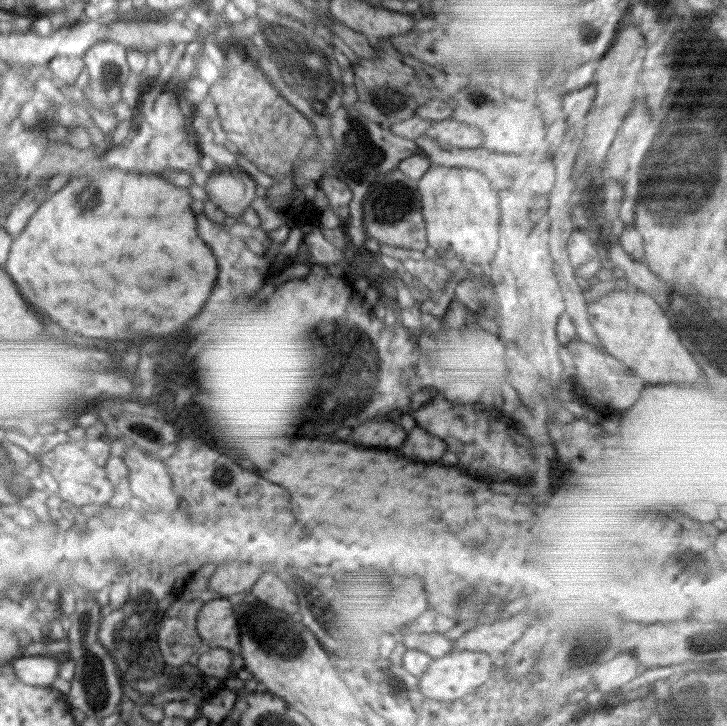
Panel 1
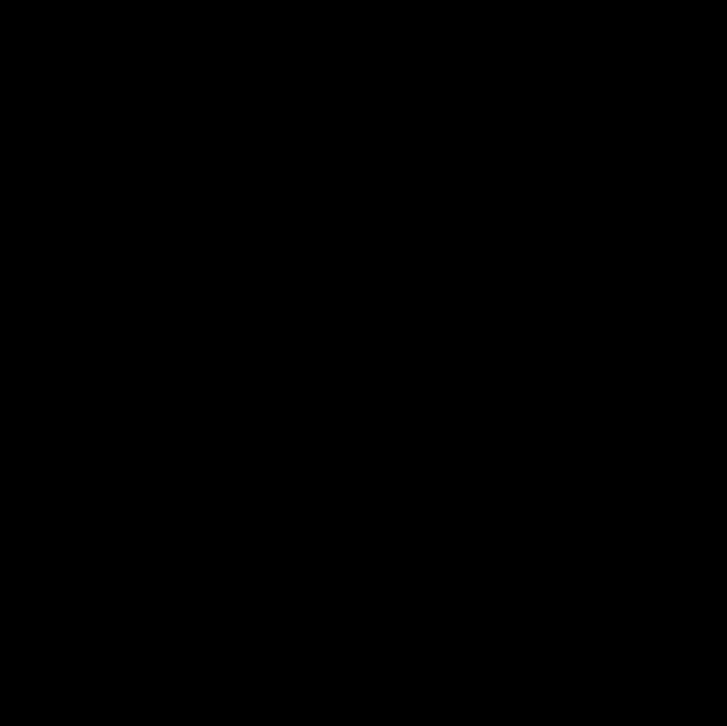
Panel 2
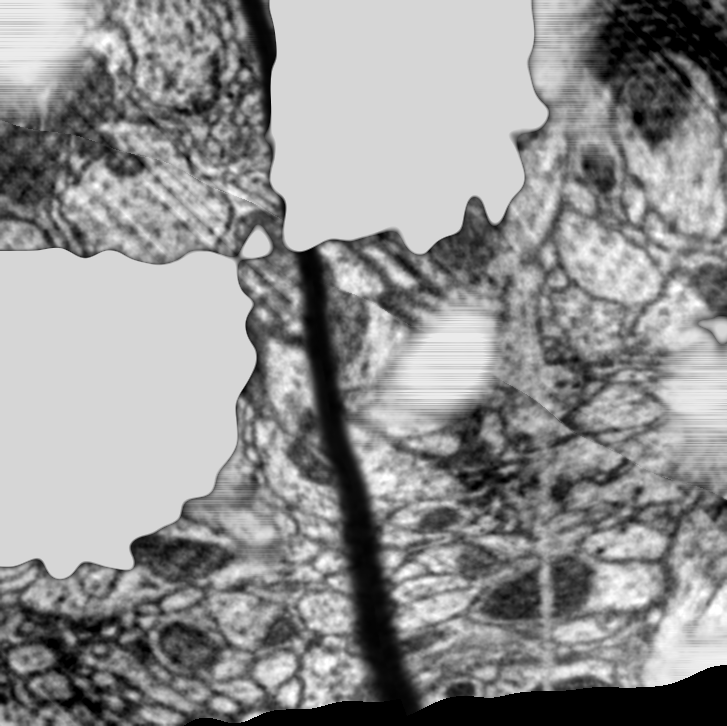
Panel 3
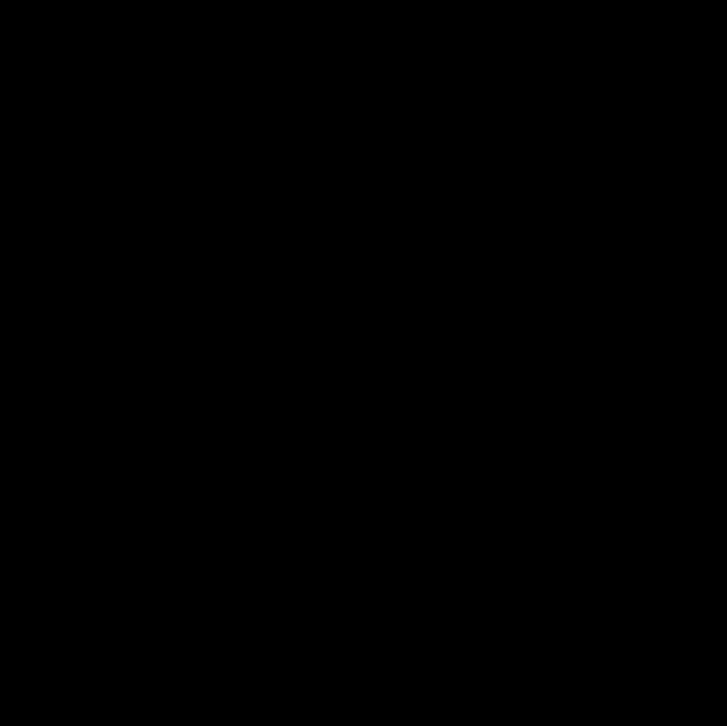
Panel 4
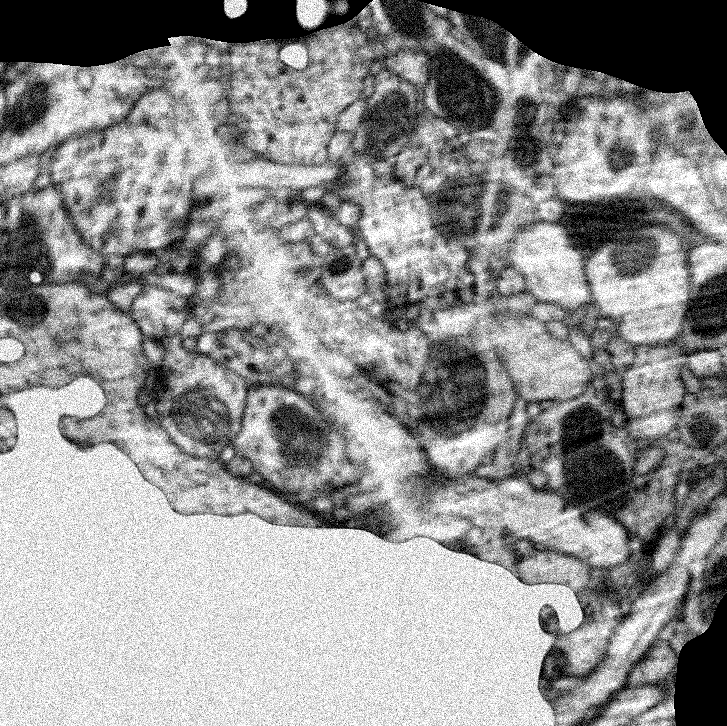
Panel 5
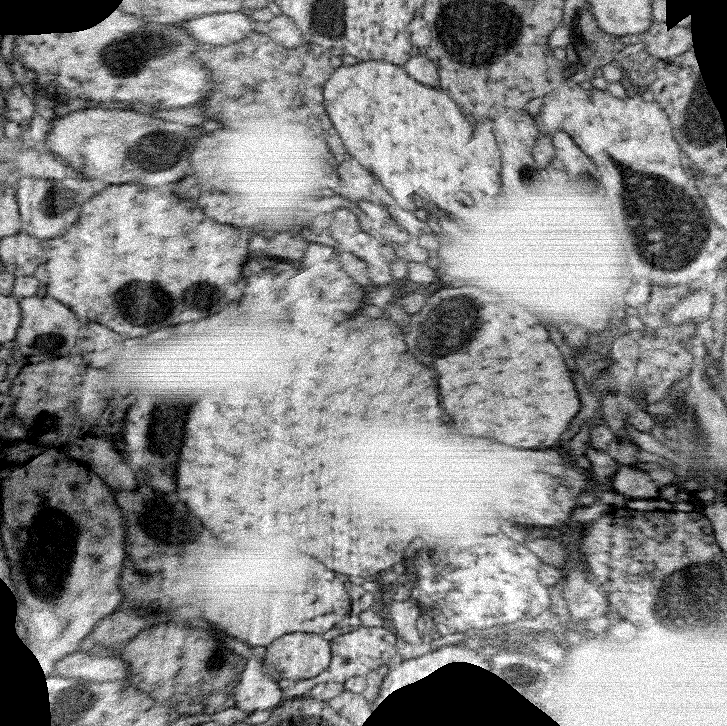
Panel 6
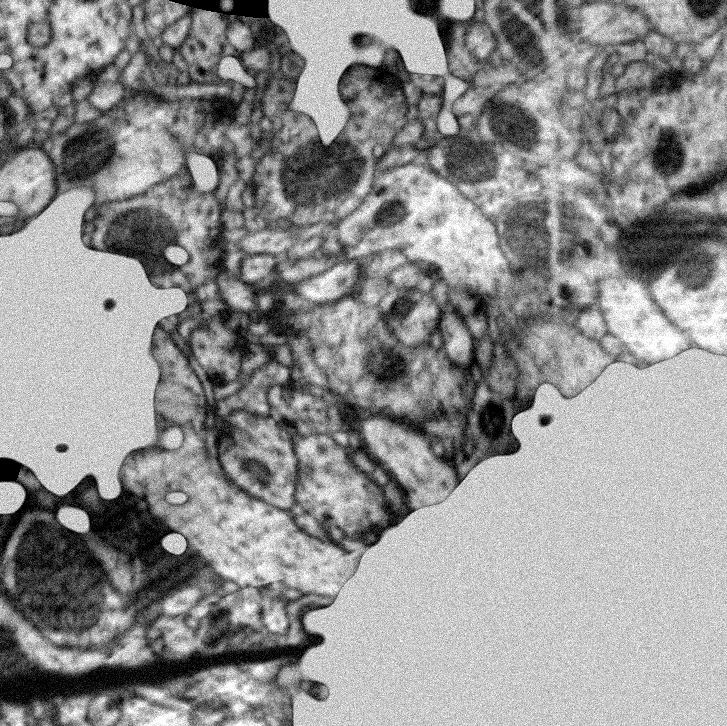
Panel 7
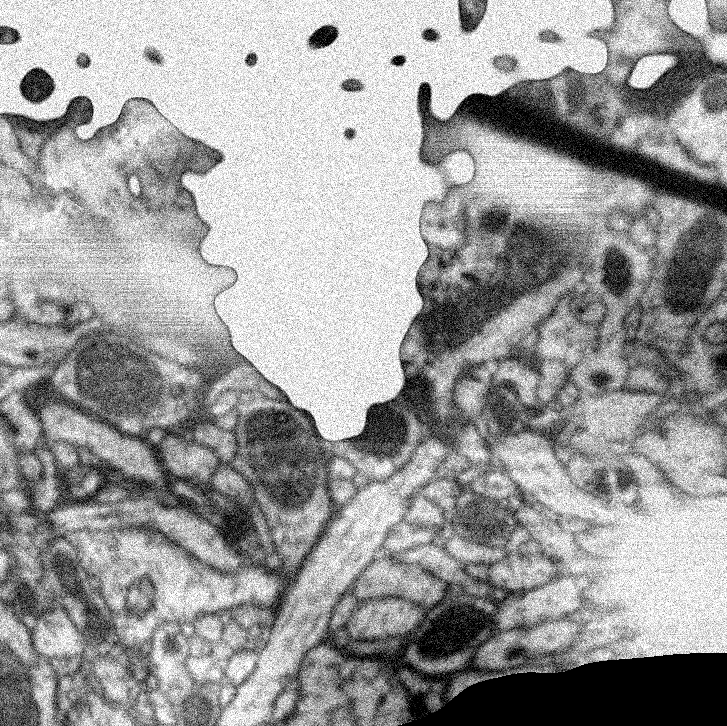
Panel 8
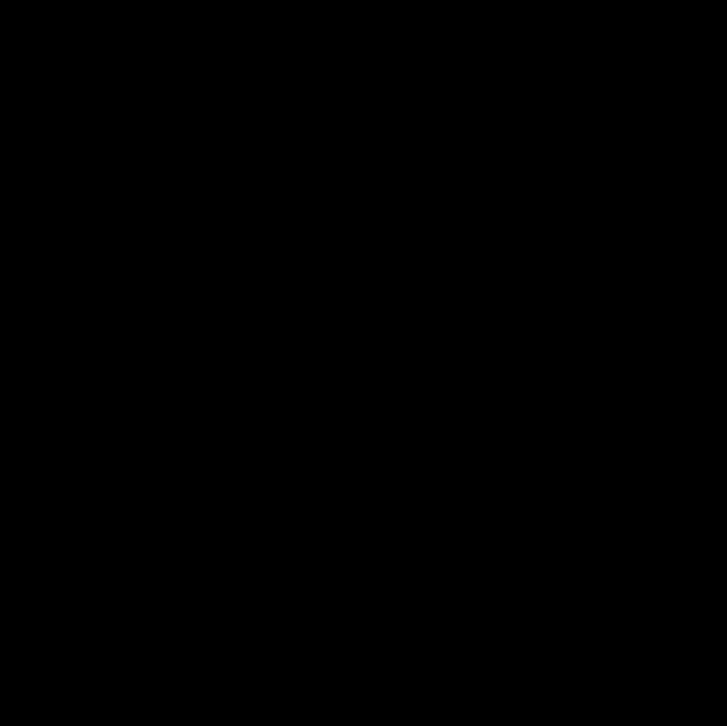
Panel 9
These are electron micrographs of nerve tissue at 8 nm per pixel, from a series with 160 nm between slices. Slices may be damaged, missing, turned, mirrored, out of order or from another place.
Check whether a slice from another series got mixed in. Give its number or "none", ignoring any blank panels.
6

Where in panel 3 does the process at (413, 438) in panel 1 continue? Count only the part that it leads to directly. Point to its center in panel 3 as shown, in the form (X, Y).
(442, 445)

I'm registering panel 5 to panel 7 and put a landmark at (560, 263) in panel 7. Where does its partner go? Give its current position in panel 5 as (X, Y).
(489, 236)

